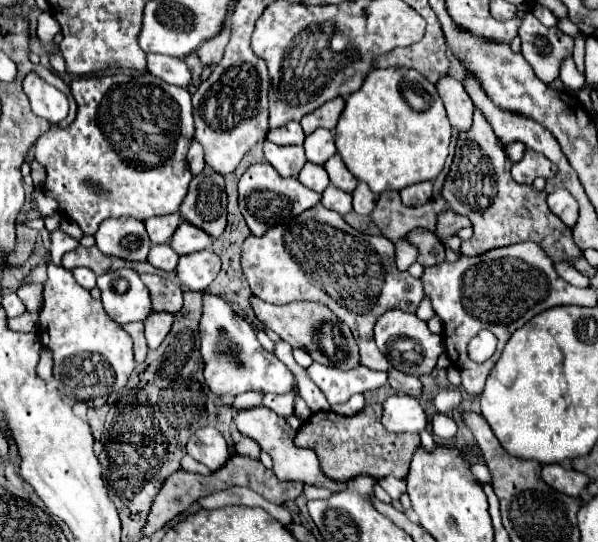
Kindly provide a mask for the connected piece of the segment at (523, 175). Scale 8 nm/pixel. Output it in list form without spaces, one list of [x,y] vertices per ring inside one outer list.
[[[524,151],[524,157],[512,165],[512,177],[520,183],[532,183],[536,177],[552,177],[556,173],[556,165],[548,163],[544,155],[536,155],[534,151]]]

